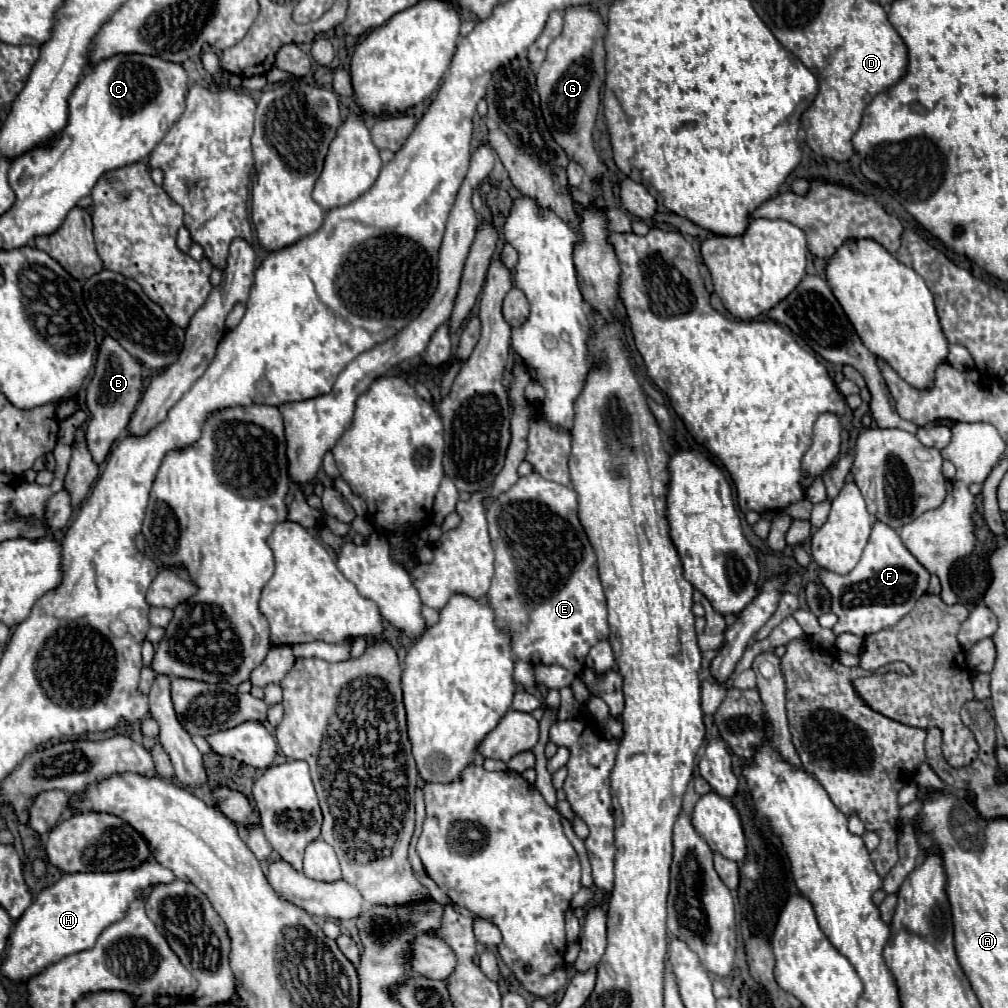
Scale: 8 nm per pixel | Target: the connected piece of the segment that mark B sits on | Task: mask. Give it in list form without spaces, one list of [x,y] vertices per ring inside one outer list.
[[[104,335],[98,347],[94,377],[86,387],[86,407],[92,415],[86,425],[86,441],[96,463],[102,463],[106,459],[112,443],[126,431],[134,407],[140,401],[142,389],[142,365],[138,359],[134,359],[114,337]]]

